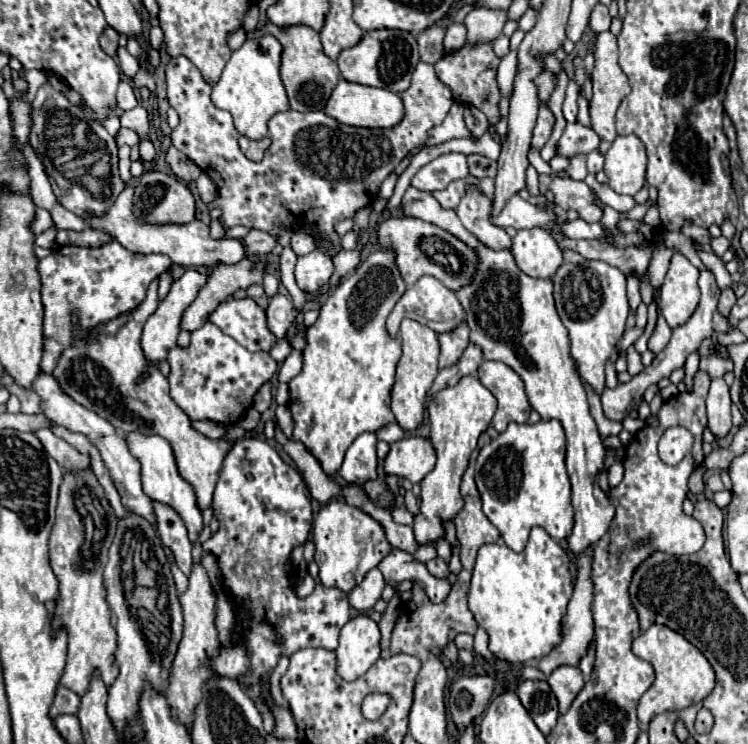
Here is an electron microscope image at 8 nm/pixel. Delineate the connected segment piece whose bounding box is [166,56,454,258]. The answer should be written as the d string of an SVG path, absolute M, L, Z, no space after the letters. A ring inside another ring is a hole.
M184 56L172 58L166 64L166 84L170 106L180 116L178 126L170 134L172 146L212 178L216 198L210 202L210 208L222 210L222 222L228 228L236 224L258 228L274 238L278 238L282 226L306 226L314 232L316 248L330 258L342 248L334 226L374 202L382 180L408 150L424 144L428 130L446 118L454 102L452 90L438 80L434 66L420 62L410 88L402 94L406 114L398 126L388 130L356 128L344 126L324 112L286 110L270 118L268 136L272 144L264 160L252 162L239 147L240 134L234 128L232 116L212 104L212 84L206 82L196 64Z

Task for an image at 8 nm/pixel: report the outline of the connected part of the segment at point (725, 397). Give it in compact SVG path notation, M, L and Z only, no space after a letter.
M712 378L708 396L706 396L706 412L708 412L708 428L714 436L728 436L732 430L730 416L730 390L724 378Z

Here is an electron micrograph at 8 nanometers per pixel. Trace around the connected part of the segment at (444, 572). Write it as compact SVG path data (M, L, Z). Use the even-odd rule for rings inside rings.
M434 558L434 560L430 560L430 562L426 564L426 568L428 568L434 576L438 576L438 578L448 578L448 576L450 576L448 564L446 564L442 558Z

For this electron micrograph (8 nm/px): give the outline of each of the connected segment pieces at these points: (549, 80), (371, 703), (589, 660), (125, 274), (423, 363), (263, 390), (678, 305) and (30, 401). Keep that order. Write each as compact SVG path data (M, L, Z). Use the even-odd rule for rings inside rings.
M544 70L544 72L536 78L536 84L538 84L538 94L540 94L540 100L542 100L542 102L548 102L550 94L554 92L556 78L554 78L548 70Z
M370 694L364 698L362 702L362 712L368 720L376 720L380 718L380 714L386 710L386 706L390 704L390 698L384 694Z
M590 642L590 646L588 646L588 652L584 654L584 658L580 660L580 670L582 670L582 674L584 676L590 676L590 672L592 672L592 666L594 666L594 642Z
M118 242L104 244L100 248L80 248L80 246L62 246L56 248L50 256L40 260L42 276L42 304L44 304L44 352L40 360L42 372L52 372L60 354L68 346L82 346L96 342L92 332L98 324L110 322L112 318L138 308L146 298L146 290L154 278L168 270L172 260L164 254L138 254L130 252ZM72 318L78 318L78 328L88 338L76 338L76 324Z
M402 320L400 326L402 338L402 358L396 364L396 380L390 390L390 408L396 416L396 422L404 430L414 430L424 418L424 402L426 394L438 374L438 336L428 326L418 324L414 320Z
M266 382L264 386L260 386L260 390L254 396L254 408L258 412L266 412L272 404L272 382Z
M674 254L670 270L660 290L660 312L670 328L682 326L696 310L700 300L698 288L700 270L682 254Z
M26 394L26 400L22 400L22 412L26 414L38 414L40 412L40 396L34 394Z

